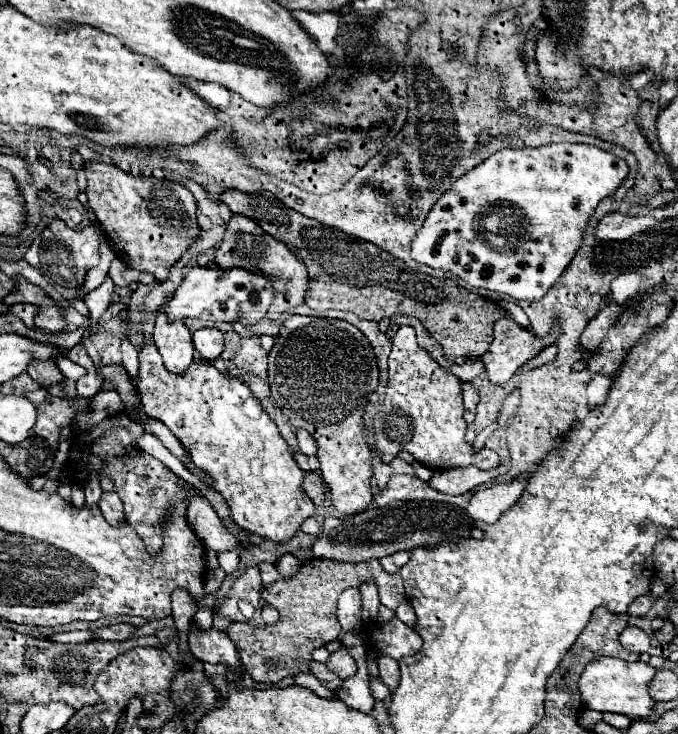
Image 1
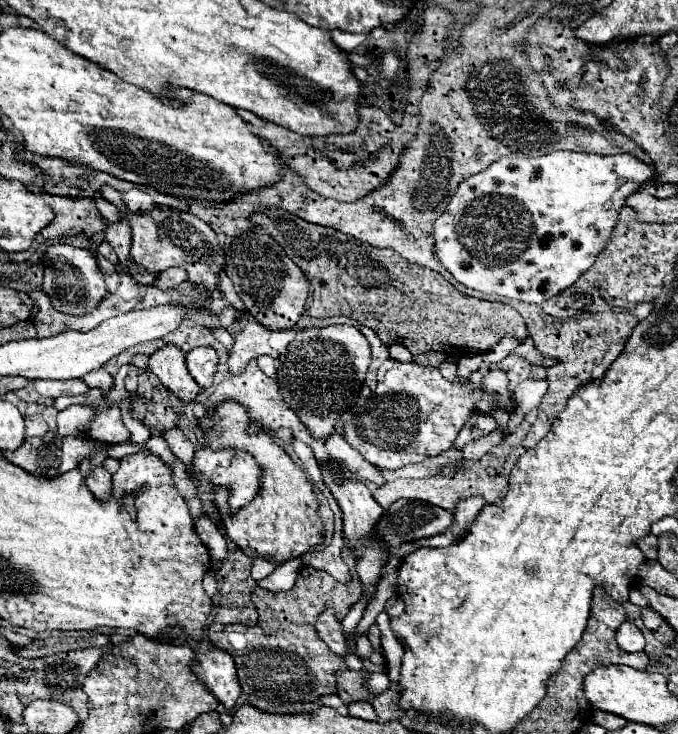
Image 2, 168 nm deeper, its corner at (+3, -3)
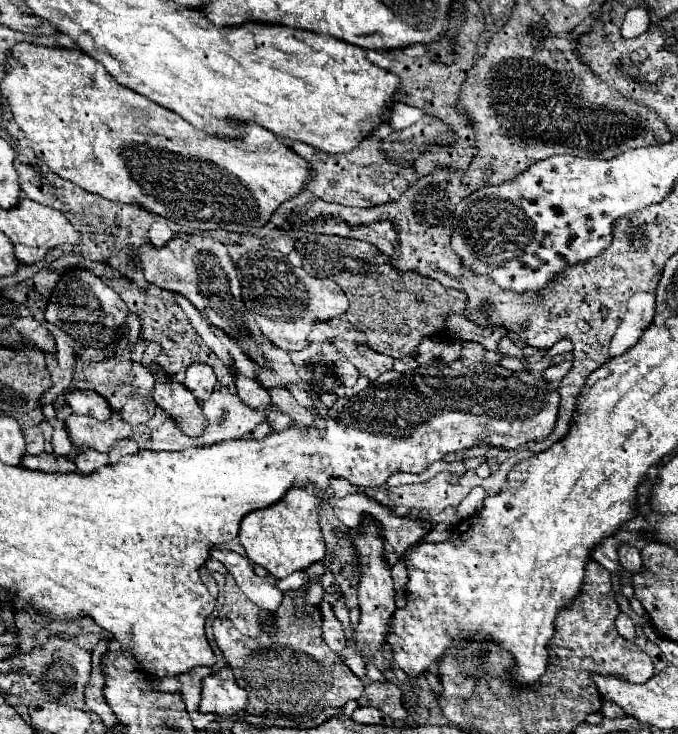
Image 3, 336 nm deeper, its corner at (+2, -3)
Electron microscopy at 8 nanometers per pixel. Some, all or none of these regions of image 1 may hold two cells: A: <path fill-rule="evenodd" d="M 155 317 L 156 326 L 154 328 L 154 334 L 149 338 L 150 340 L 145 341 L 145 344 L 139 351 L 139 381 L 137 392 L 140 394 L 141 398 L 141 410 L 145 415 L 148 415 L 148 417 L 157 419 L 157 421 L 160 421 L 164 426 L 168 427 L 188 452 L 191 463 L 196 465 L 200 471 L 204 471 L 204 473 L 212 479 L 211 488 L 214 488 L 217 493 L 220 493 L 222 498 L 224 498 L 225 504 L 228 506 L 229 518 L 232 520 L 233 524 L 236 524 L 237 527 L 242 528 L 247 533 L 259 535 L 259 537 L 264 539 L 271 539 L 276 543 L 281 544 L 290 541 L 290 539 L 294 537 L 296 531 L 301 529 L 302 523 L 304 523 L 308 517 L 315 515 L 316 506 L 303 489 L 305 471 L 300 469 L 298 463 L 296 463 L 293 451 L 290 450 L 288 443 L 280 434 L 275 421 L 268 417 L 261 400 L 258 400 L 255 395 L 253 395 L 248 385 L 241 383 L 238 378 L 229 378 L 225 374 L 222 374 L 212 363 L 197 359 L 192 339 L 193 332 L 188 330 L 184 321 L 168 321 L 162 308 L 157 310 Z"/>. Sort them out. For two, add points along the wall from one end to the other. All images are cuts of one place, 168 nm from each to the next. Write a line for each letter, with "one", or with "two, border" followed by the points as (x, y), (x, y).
A: two, border (151, 340), (161, 357), (163, 365), (171, 372), (183, 375), (196, 358)

